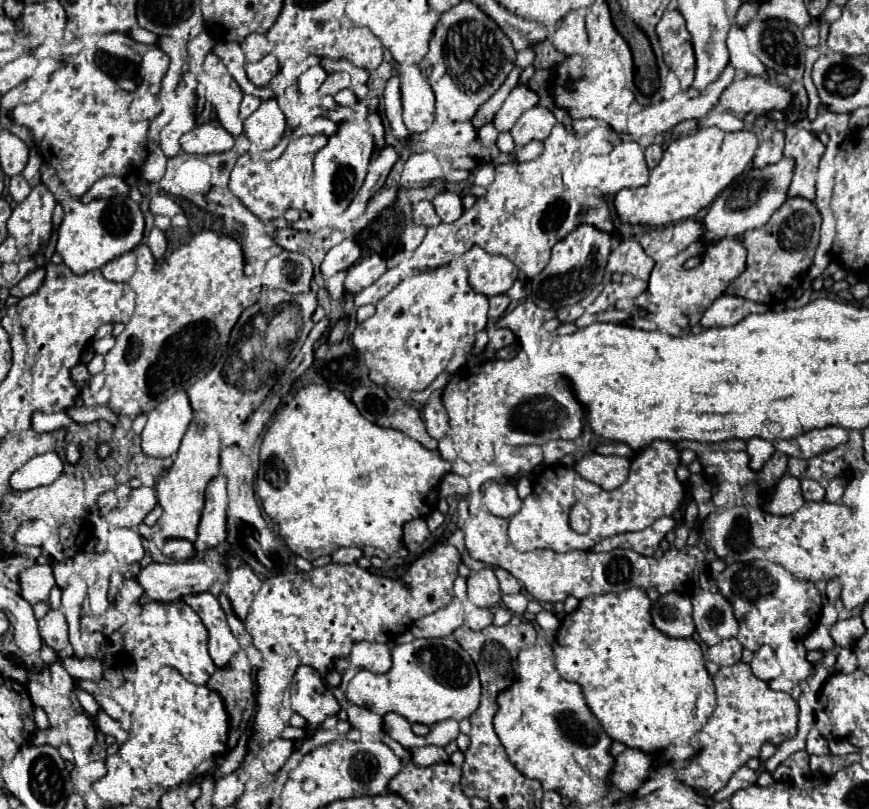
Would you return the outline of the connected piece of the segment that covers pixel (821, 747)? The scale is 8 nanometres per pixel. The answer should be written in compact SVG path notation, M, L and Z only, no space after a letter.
M810 733L806 742L806 751L809 755L829 755L828 741L818 735L818 733Z

